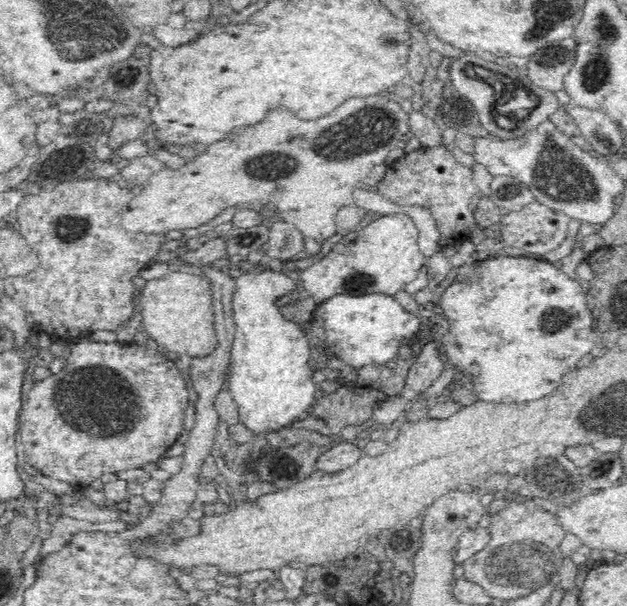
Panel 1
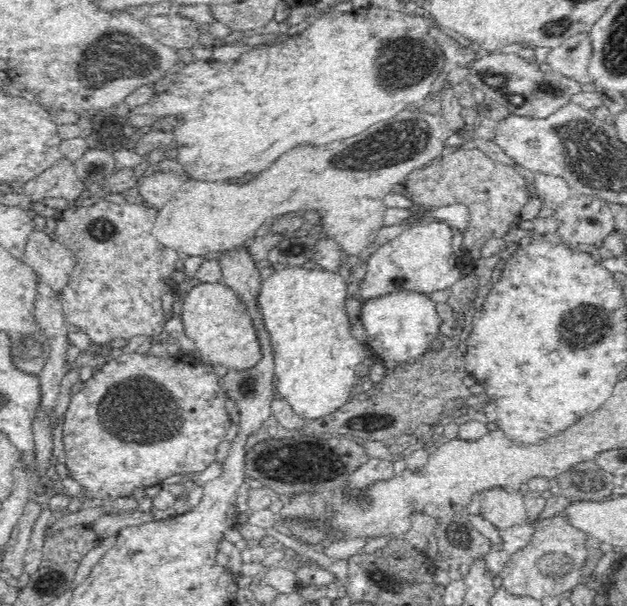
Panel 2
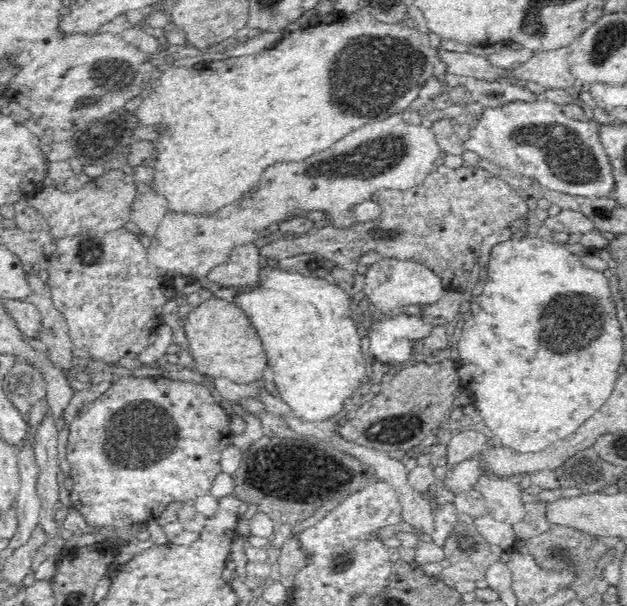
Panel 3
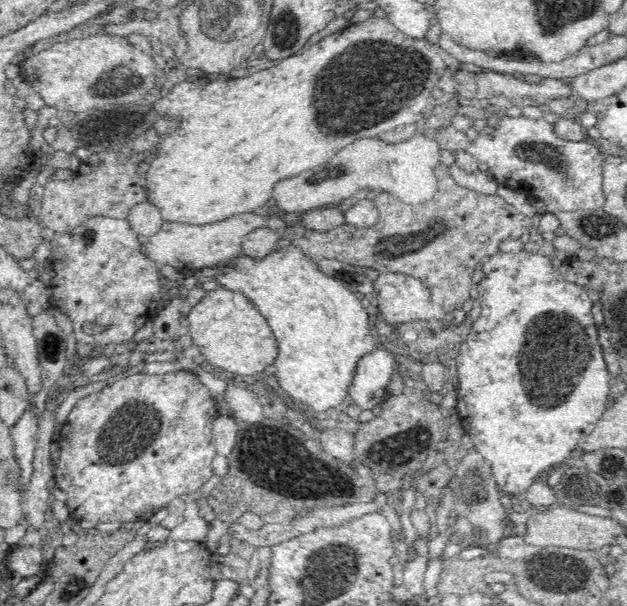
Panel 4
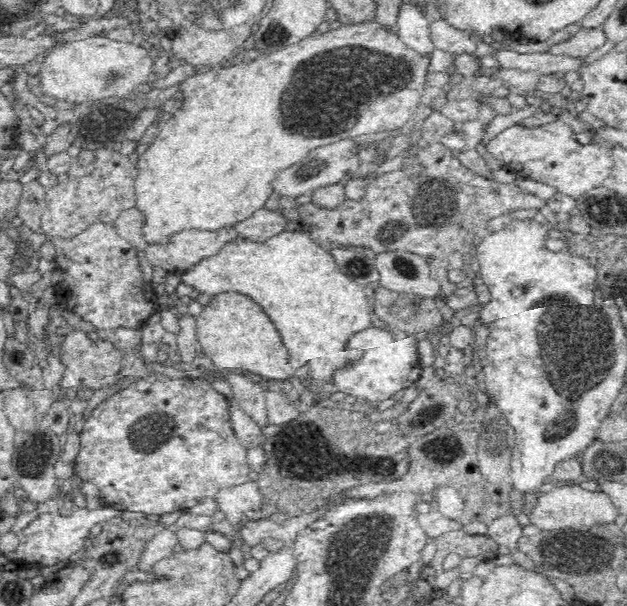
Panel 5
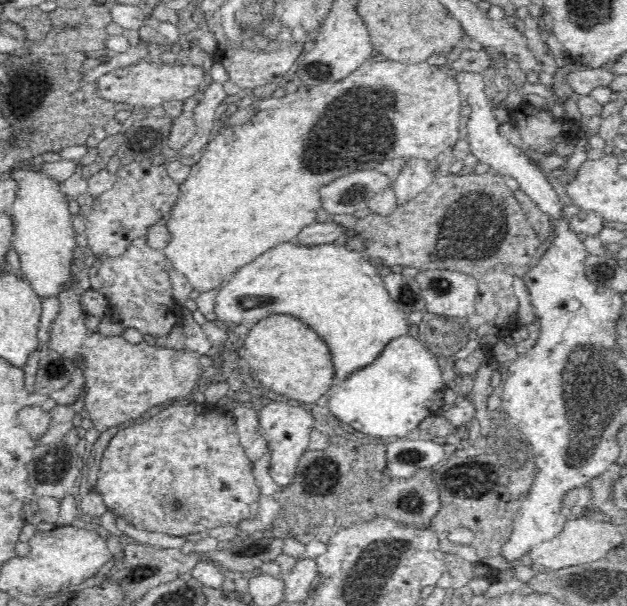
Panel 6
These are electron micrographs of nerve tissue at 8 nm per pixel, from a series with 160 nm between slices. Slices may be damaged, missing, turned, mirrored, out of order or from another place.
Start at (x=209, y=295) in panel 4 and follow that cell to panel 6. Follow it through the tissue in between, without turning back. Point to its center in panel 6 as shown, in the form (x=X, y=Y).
(x=284, y=355)

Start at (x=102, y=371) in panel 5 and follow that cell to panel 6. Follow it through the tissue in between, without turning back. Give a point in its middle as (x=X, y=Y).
(x=123, y=379)

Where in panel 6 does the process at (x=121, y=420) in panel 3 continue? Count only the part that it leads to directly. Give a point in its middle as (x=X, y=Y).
(x=183, y=472)

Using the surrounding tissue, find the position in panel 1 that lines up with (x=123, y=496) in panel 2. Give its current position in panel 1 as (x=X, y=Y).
(x=84, y=503)

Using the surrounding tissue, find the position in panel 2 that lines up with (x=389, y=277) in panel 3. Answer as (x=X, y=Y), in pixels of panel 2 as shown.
(x=407, y=268)

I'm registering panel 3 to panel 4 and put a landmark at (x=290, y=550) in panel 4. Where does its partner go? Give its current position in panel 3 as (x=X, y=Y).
(x=315, y=552)

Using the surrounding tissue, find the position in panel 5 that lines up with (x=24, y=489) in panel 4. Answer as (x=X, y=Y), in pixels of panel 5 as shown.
(x=39, y=469)

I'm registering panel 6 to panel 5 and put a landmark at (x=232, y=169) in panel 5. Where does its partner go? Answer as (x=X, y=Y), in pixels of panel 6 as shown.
(x=268, y=183)

